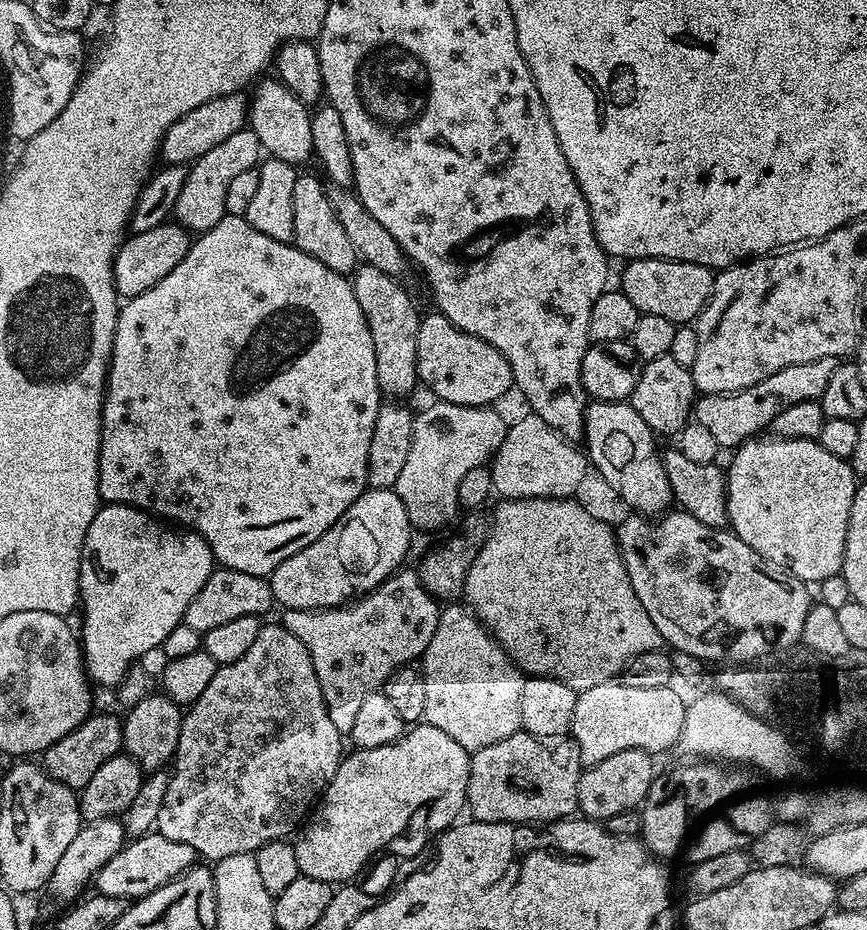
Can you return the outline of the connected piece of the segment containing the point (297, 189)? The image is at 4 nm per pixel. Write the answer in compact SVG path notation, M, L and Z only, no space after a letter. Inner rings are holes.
M297 175L294 182L294 243L310 258L318 258L330 270L351 274L358 267L358 257L349 235L342 228L334 206L330 204L325 181L316 176ZM324 183L324 184L323 184Z

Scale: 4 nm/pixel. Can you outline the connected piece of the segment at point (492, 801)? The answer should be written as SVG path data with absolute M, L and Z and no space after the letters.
M521 730L510 734L510 738L502 738L502 742L494 742L494 746L486 746L471 753L471 758L466 808L469 813L472 811L471 815L475 819L499 824L543 826L552 823L553 820L569 819L577 811L578 782L582 765L575 740L539 740L536 736Z

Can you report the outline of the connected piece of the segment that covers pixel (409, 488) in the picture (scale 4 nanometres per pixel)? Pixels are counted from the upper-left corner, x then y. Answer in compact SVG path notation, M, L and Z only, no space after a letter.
M436 400L413 415L409 455L393 491L406 506L415 531L436 530L459 513L459 483L470 470L483 467L493 457L507 433L508 422L496 410Z

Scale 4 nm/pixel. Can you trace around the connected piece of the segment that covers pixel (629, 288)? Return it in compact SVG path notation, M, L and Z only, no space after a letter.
M638 258L623 265L619 291L634 302L641 314L658 314L658 318L670 318L677 326L688 326L700 315L700 311L712 297L716 277L713 269L681 260L663 260L662 258Z

